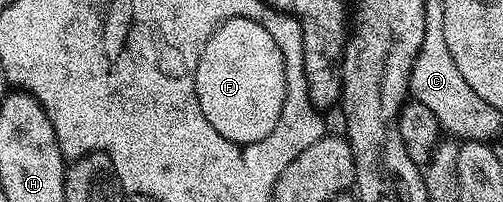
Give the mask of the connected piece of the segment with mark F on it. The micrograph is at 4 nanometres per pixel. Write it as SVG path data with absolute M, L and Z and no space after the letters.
M233 20L213 37L199 58L195 88L211 126L240 144L259 142L271 134L286 98L286 74L278 43L260 25Z

